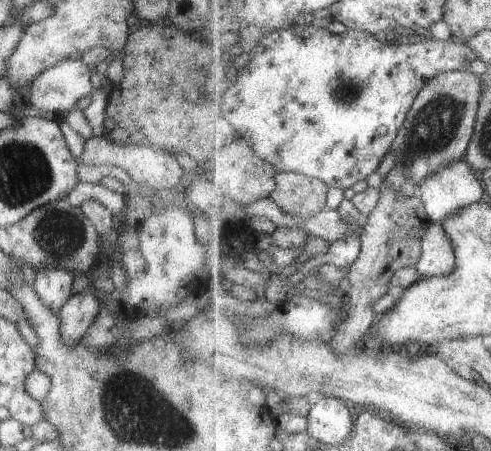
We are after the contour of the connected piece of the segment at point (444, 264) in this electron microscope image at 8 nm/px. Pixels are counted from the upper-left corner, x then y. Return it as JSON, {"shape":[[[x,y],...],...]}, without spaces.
{"shape":[[[429,224],[423,236],[422,248],[416,268],[424,278],[447,275],[455,271],[455,248],[442,224]]]}

